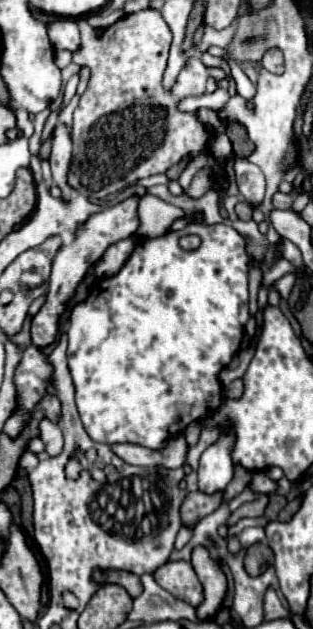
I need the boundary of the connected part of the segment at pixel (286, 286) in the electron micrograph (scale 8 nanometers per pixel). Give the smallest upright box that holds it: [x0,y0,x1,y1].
[275,272,295,298]

